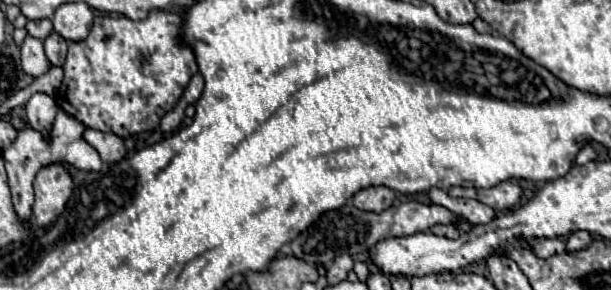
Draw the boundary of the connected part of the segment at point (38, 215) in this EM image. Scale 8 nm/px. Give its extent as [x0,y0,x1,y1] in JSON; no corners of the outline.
[32,164,74,226]

